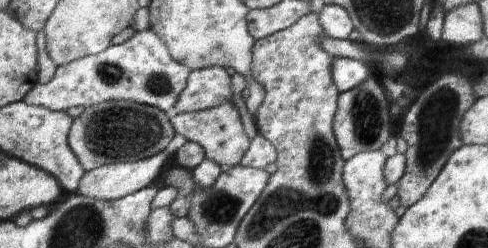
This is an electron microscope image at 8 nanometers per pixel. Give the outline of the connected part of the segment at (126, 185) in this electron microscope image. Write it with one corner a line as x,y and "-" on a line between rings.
175,135
174,140
166,150
162,150
159,154
153,155
151,158
138,160
137,162
104,164
95,170
86,171
76,191
80,195
96,198
97,200
117,200
136,193
145,187
155,185
162,175
161,171
163,171
163,167
185,145
186,141
181,135

